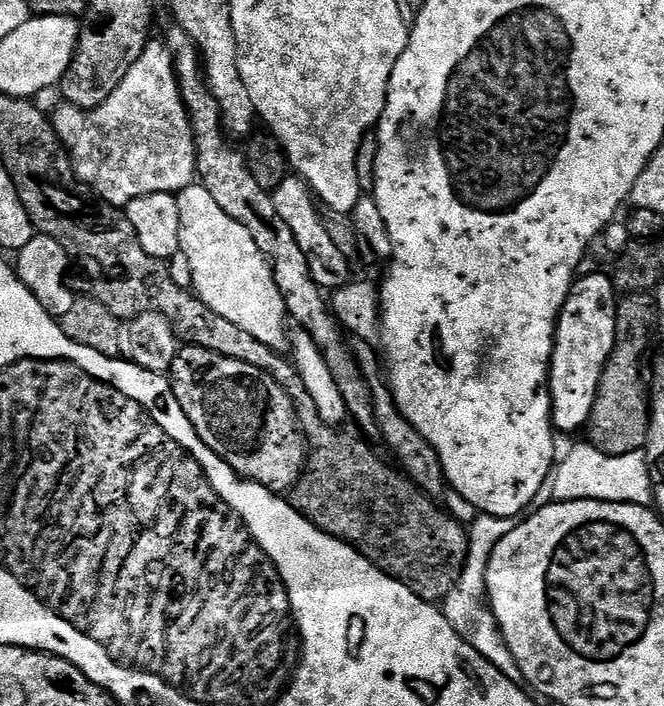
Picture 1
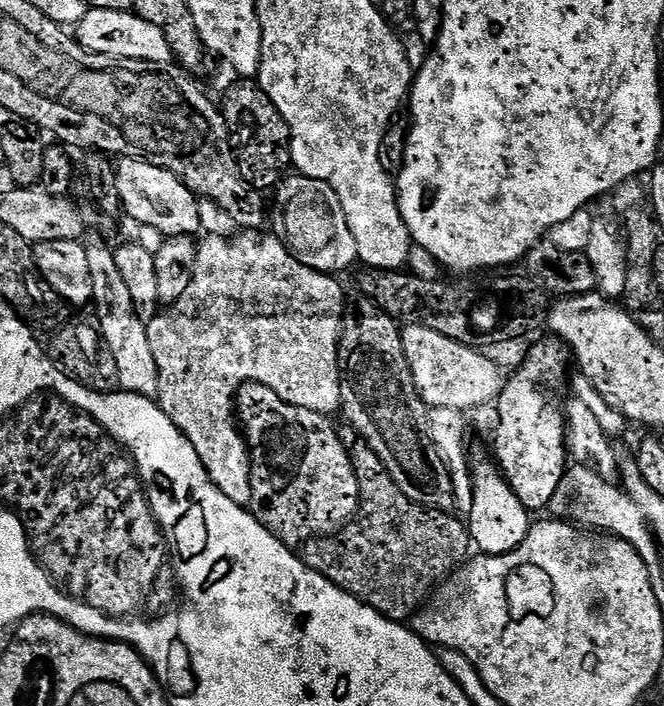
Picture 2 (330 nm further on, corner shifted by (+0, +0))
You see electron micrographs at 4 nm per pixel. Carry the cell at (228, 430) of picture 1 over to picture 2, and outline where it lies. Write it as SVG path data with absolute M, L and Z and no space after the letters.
M246 382L241 386L234 401L234 412L252 457L251 507L256 519L261 520L279 540L289 546L302 546L307 540L331 536L340 531L355 516L360 508L358 478L354 474L349 449L345 448L337 425L332 425L325 413L294 406L278 398L270 386L258 382Z

